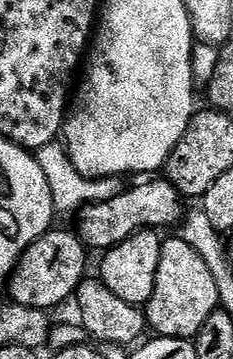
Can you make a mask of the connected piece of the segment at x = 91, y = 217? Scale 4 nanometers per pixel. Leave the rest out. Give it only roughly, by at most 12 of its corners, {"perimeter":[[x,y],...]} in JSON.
{"perimeter":[[151,177],[78,211],[99,253],[138,231],[182,224],[185,199]]}

